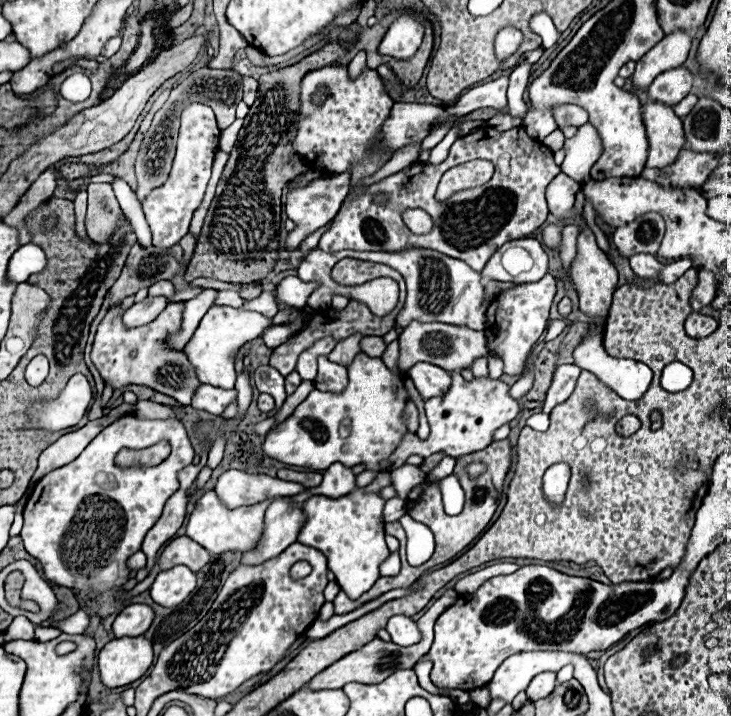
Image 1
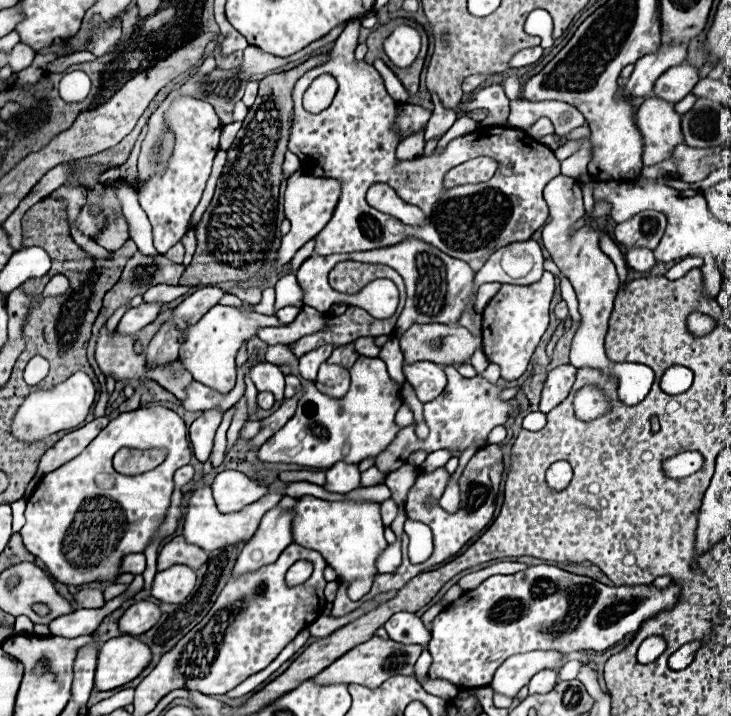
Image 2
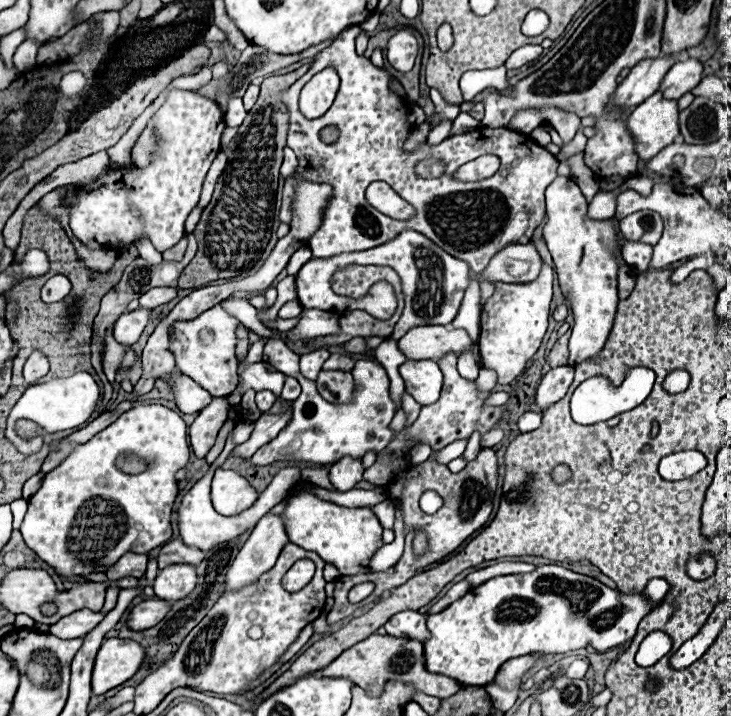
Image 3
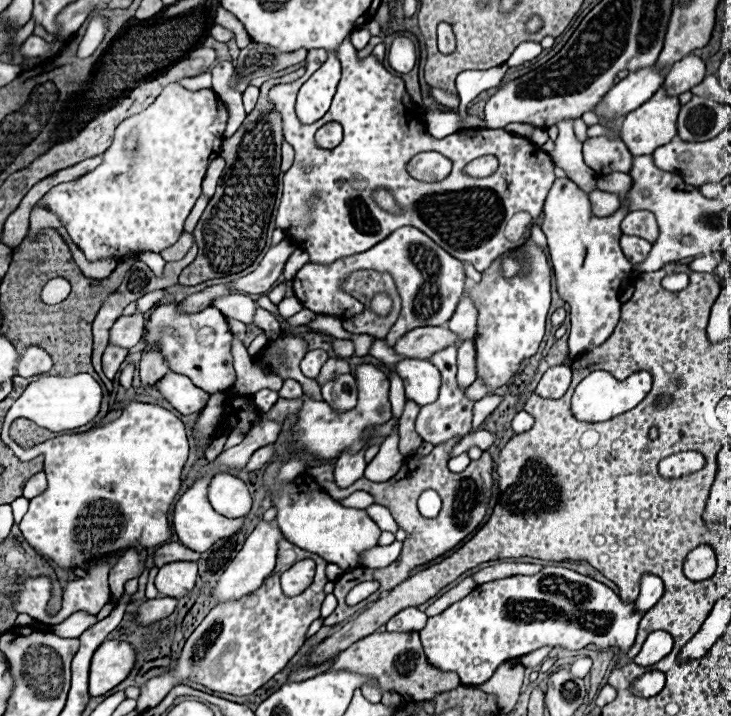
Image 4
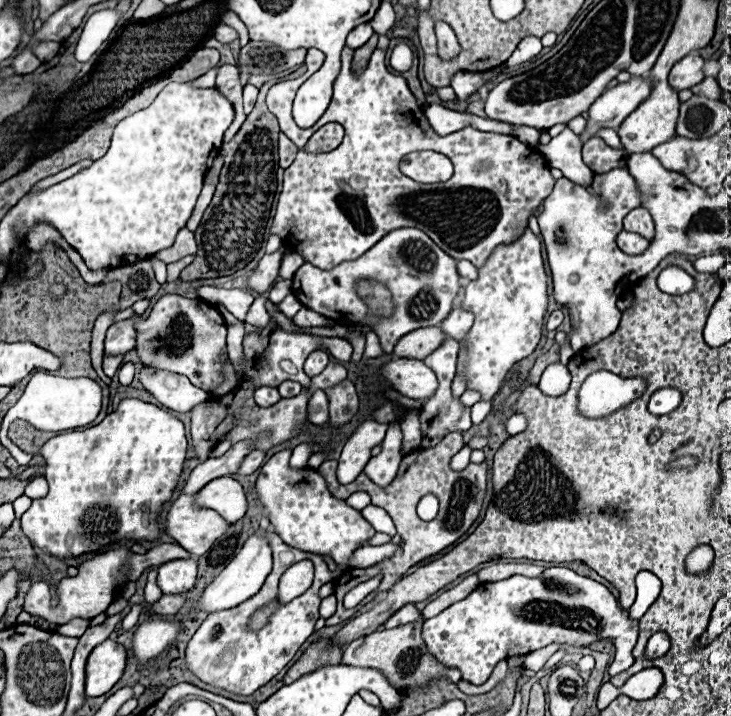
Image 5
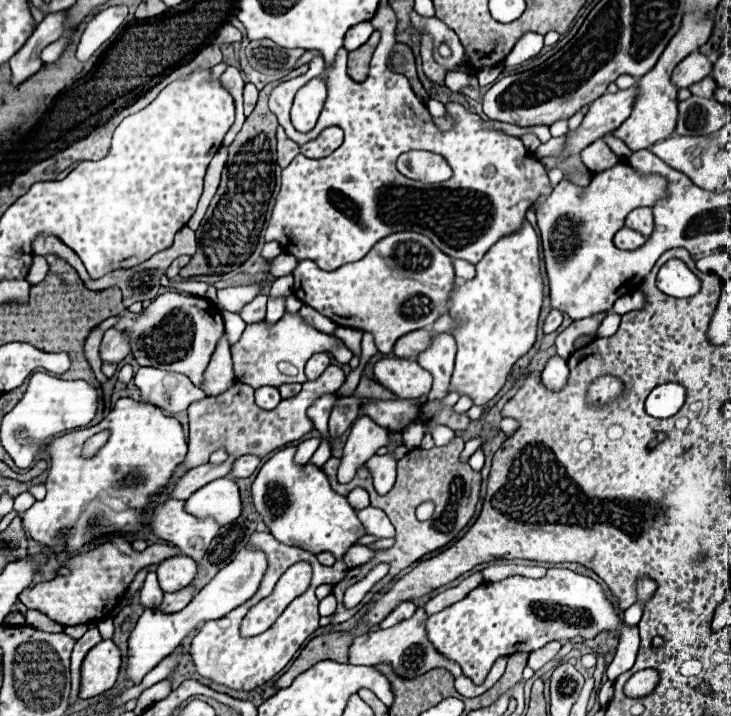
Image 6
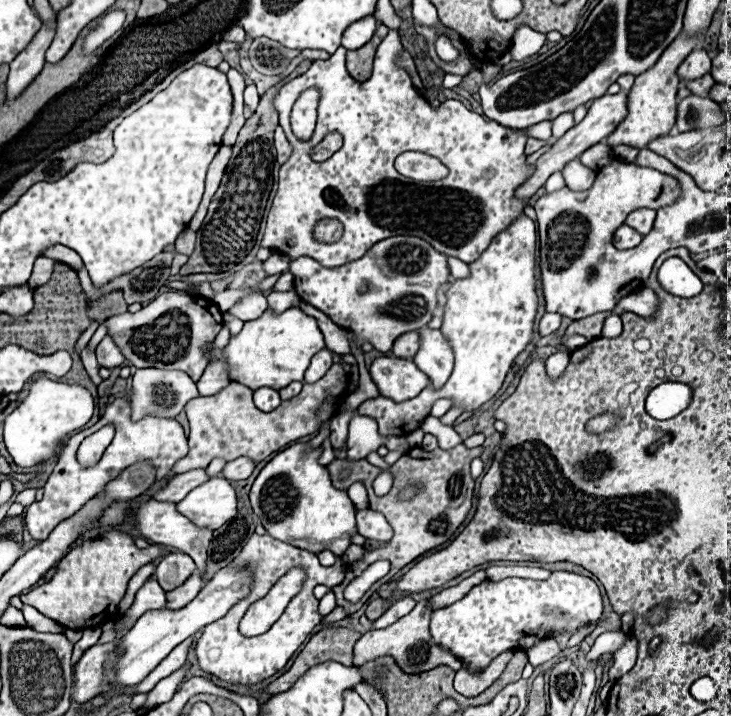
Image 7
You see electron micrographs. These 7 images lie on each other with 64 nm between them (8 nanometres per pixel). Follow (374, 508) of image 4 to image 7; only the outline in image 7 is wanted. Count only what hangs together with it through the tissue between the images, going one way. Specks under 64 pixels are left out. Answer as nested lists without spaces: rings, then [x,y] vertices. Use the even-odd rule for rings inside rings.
[[[370,508],[356,512],[356,526],[358,526],[358,534],[364,536],[366,540],[386,542],[392,538],[392,528],[386,522],[386,518]]]

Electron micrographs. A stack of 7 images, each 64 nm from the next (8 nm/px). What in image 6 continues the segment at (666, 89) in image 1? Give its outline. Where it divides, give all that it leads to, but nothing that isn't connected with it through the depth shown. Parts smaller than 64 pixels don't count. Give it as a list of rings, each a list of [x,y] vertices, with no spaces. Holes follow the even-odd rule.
[[[696,50],[696,52],[688,54],[688,56],[674,68],[672,78],[674,78],[674,84],[676,84],[678,88],[688,88],[688,86],[692,86],[694,82],[700,82],[702,78],[706,78],[710,72],[712,72],[710,60]]]

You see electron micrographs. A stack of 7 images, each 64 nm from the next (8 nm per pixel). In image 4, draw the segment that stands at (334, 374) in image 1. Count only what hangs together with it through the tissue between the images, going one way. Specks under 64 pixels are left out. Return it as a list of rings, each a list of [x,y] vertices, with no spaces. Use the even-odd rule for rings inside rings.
[[[350,374],[338,376],[336,380],[322,386],[322,396],[336,412],[348,412],[356,406],[356,380]]]

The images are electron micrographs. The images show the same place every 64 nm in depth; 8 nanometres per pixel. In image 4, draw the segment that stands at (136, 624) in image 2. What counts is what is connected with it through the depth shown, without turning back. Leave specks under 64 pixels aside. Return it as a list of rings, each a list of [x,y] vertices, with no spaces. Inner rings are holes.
[[[156,598],[156,600],[146,600],[138,612],[136,612],[136,622],[142,626],[150,626],[166,616],[170,616],[176,610],[178,600],[176,598]]]

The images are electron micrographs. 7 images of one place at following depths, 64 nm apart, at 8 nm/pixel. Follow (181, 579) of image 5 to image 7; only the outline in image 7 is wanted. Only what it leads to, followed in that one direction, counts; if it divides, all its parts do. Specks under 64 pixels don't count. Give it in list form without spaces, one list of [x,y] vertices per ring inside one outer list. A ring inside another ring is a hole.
[[[182,552],[178,554],[168,554],[162,558],[162,562],[156,568],[156,580],[158,584],[170,592],[172,588],[178,588],[180,584],[184,584],[184,580],[188,580],[188,576],[196,570],[196,564],[190,556],[184,556]]]

